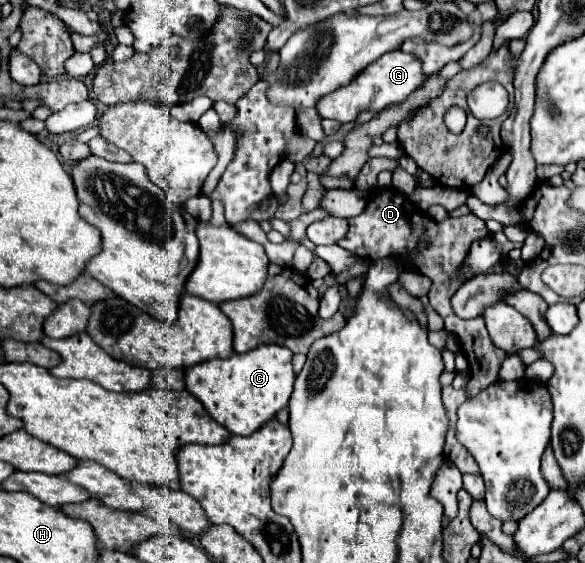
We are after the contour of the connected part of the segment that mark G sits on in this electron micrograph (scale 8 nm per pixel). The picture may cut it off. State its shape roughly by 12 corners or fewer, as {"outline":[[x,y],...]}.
{"outline":[[402,50],[368,64],[316,104],[322,118],[354,122],[408,98],[420,60]]}

